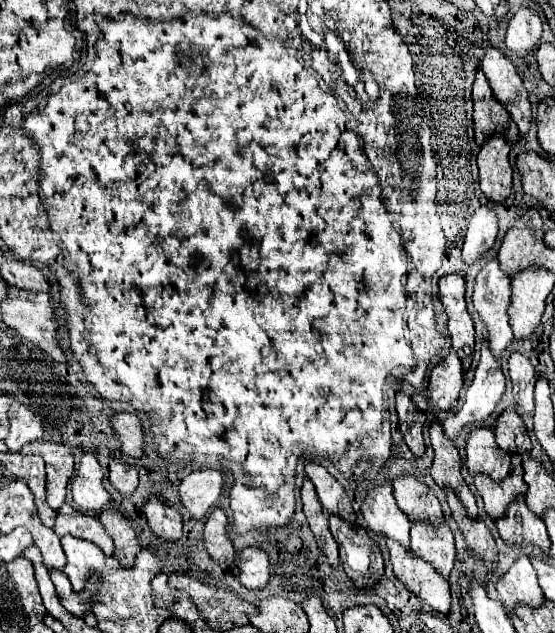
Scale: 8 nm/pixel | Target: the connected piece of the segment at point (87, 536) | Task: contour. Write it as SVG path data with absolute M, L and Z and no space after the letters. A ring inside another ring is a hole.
M64 503L56 511L54 533L58 537L72 535L72 537L78 537L78 539L84 539L84 541L92 541L108 557L114 553L114 545L112 545L110 537L106 537L106 531L102 529L102 525L98 525L98 519L92 517L92 515L82 515L82 513L74 511L72 505L68 505L68 503Z

